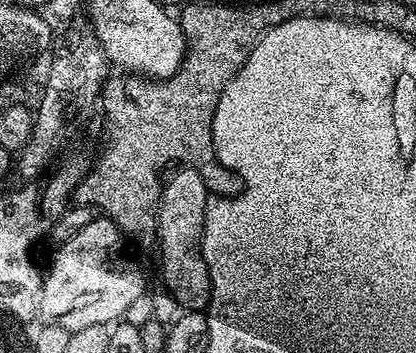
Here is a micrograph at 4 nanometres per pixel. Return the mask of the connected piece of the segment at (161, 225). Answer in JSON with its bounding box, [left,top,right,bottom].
[155,168,211,311]

